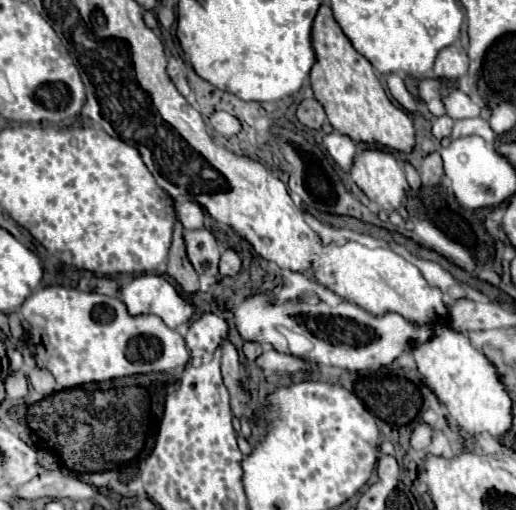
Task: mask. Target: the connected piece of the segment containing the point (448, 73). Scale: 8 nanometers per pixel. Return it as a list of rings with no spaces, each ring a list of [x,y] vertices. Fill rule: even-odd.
[[[449,45],[441,49],[435,61],[435,75],[443,79],[459,79],[467,73],[469,69],[469,57],[463,47]]]

